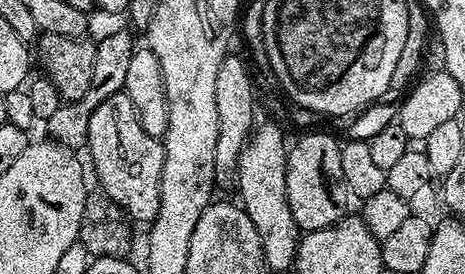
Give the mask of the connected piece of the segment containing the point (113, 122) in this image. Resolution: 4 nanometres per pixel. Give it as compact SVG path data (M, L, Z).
M117 89L114 95L109 95L98 107L89 112L89 142L87 152L93 158L93 171L101 182L100 190L111 201L115 201L129 216L134 224L148 225L159 213L161 204L161 178L165 161L165 144L161 139L151 137L139 125L139 113L135 113L135 105L131 105L131 97L123 89Z

